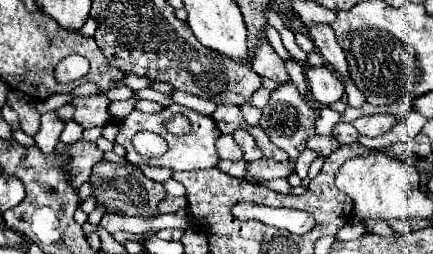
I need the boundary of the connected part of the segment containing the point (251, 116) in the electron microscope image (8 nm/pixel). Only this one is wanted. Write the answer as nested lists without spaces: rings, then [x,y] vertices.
[[[239,105],[239,109],[243,111],[243,117],[249,125],[259,125],[259,119],[261,119],[261,109],[253,107],[253,105]]]

